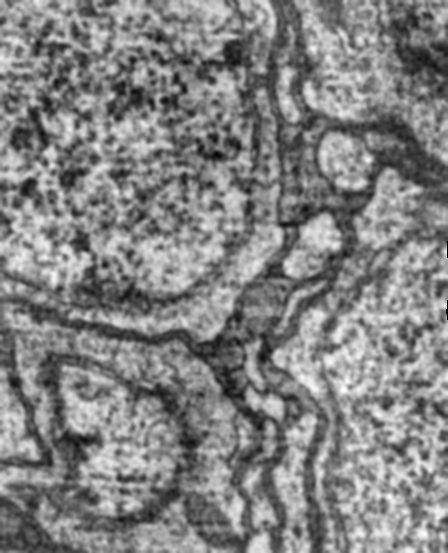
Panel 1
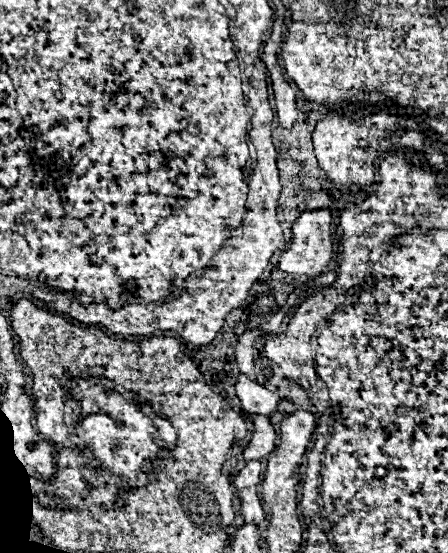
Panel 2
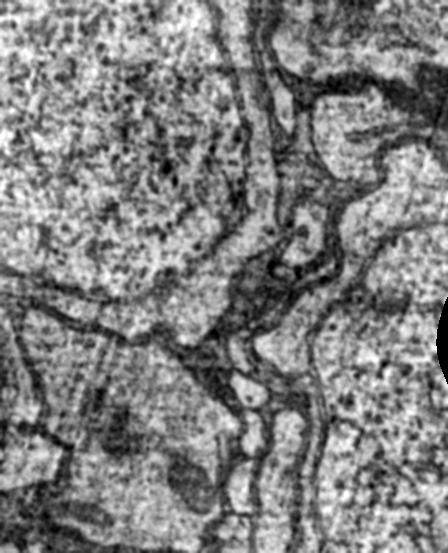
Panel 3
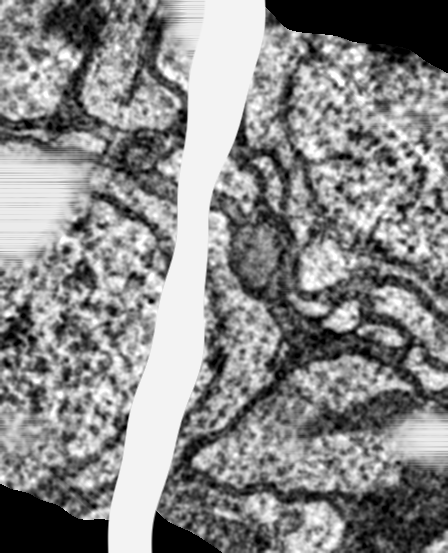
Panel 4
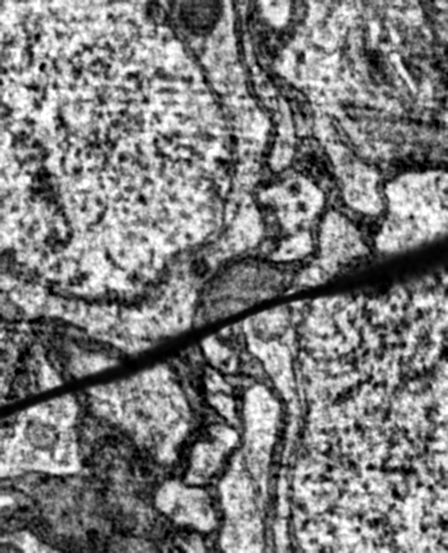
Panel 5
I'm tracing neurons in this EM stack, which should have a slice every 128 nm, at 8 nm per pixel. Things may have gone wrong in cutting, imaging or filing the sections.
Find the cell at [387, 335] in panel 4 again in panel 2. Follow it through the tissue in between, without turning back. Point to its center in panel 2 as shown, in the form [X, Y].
[264, 435]

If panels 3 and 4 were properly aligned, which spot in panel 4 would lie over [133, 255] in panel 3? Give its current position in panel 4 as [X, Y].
[136, 342]

